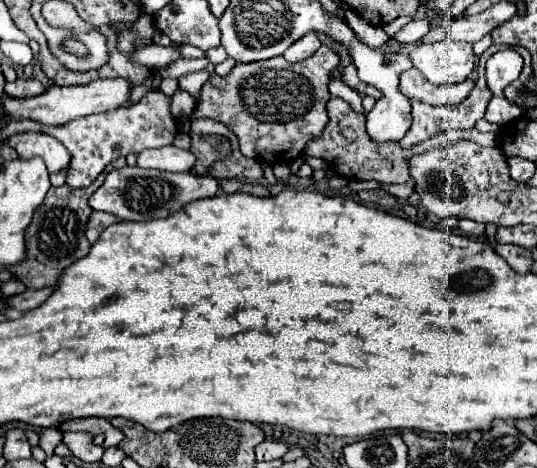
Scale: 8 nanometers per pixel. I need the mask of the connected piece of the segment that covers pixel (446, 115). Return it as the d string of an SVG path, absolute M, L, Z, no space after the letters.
M490 46L490 48L480 56L480 60L478 60L478 78L476 78L476 86L474 86L472 94L470 94L468 98L464 98L460 104L454 104L454 106L438 106L438 108L436 108L436 106L424 104L424 102L412 102L412 118L414 118L414 120L412 120L412 128L408 130L406 138L402 138L402 142L400 142L402 148L408 150L408 148L412 148L414 144L424 142L424 140L436 136L438 132L446 132L446 130L450 130L450 128L456 128L456 130L474 128L474 124L484 116L486 104L488 104L490 98L492 98L492 92L488 90L488 86L486 86L486 84L480 84L478 80L486 80L486 78L484 78L484 64L486 64L486 60L488 60L496 50L500 50L500 46Z

